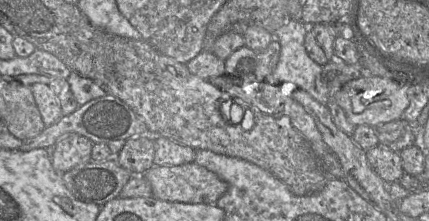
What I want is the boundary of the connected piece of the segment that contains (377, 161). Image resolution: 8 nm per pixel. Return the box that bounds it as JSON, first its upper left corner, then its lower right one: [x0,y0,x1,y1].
[366,145,404,183]

